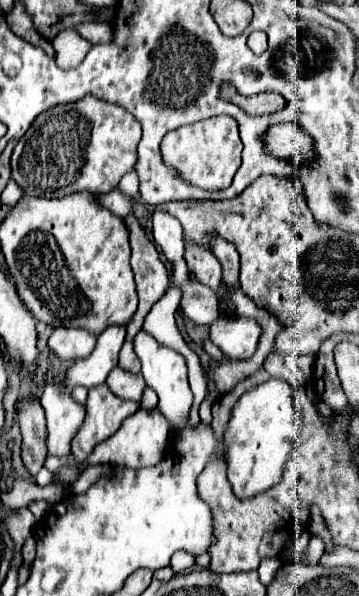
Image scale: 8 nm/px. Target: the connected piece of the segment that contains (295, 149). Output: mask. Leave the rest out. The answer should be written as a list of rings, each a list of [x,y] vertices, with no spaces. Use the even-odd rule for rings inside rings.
[[[275,125],[267,131],[265,137],[267,149],[275,157],[291,159],[295,167],[301,167],[307,159],[313,157],[311,153],[311,139],[299,129],[299,125]]]

